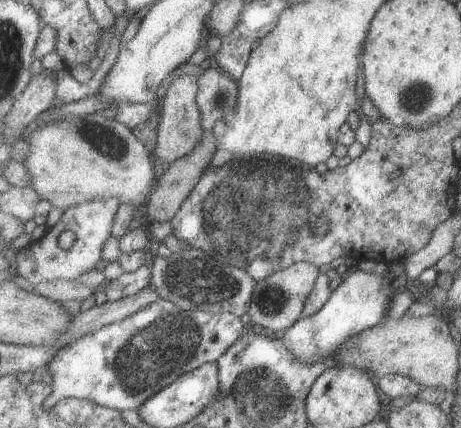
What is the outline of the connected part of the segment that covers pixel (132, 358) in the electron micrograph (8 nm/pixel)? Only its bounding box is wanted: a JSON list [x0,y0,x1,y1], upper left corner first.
[45,297,243,412]

